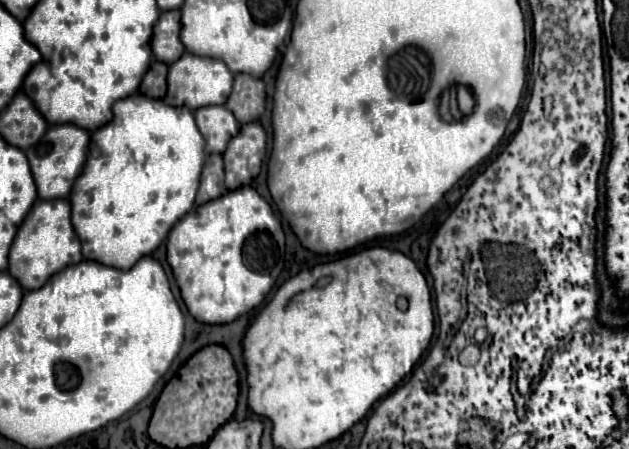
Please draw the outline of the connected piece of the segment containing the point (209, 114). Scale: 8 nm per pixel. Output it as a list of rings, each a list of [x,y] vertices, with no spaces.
[[[205,106],[195,110],[199,132],[205,136],[206,151],[222,154],[227,142],[239,132],[239,122],[225,106]]]

